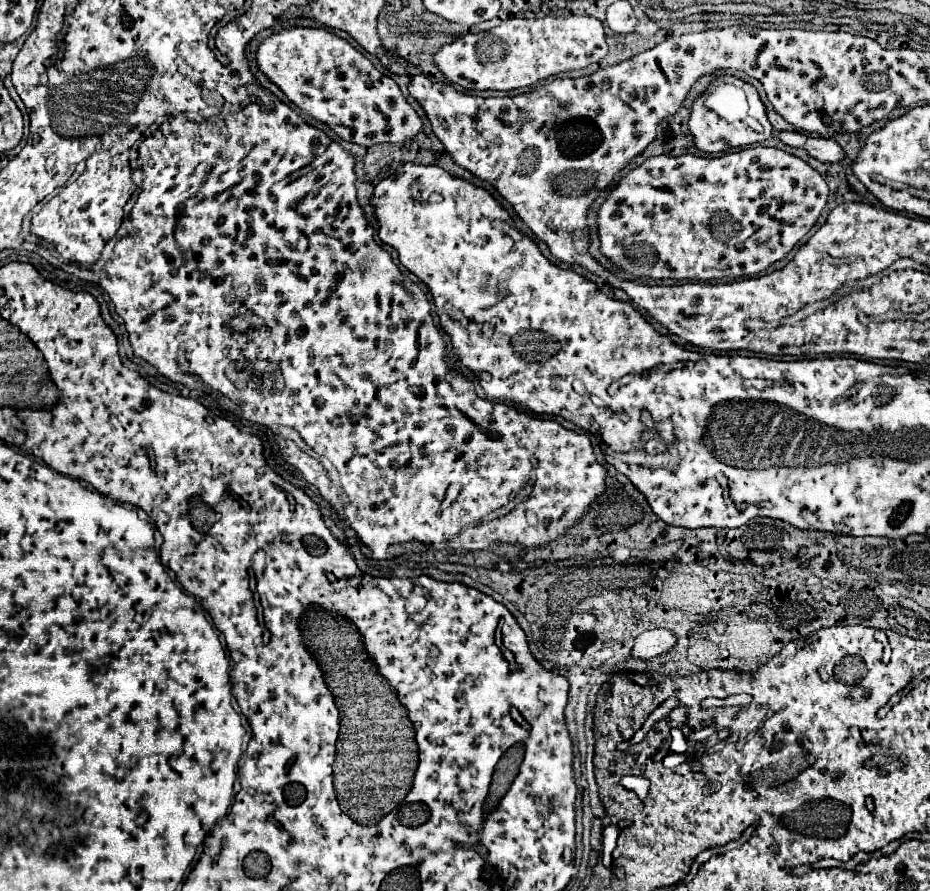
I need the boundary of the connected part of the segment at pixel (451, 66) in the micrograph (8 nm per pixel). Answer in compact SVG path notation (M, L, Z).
M544 17L544 19L506 19L502 21L502 25L490 29L490 31L482 31L478 35L468 33L462 39L444 45L436 55L434 61L440 67L440 71L454 83L460 85L462 89L468 91L512 91L512 89L520 89L520 87L530 87L536 85L538 81L562 73L562 71L570 71L570 69L582 69L588 67L592 63L598 63L608 51L606 45L606 35L604 35L604 27L602 21L594 19L594 17Z

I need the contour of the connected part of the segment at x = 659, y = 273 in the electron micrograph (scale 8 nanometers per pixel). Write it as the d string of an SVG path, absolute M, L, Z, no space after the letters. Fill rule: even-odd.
M750 147L736 153L726 153L714 159L696 157L696 155L680 155L680 157L650 157L640 167L630 171L614 189L608 191L608 199L602 203L598 211L598 233L600 233L600 249L602 253L618 267L622 267L626 273L636 277L652 277L652 279L692 279L692 281L706 281L706 279L722 279L722 277L742 277L742 275L756 275L764 269L768 269L772 263L784 259L798 241L812 229L812 225L818 221L824 205L828 199L828 185L824 177L814 171L806 161L774 147Z

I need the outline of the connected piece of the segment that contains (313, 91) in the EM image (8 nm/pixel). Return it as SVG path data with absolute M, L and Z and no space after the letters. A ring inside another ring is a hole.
M292 27L272 35L258 47L258 65L272 79L286 97L306 111L308 115L324 121L336 135L344 141L358 143L362 147L374 143L404 143L414 139L422 129L422 119L404 99L400 87L392 77L380 73L360 51L356 51L346 39L340 39L324 29L304 29Z

